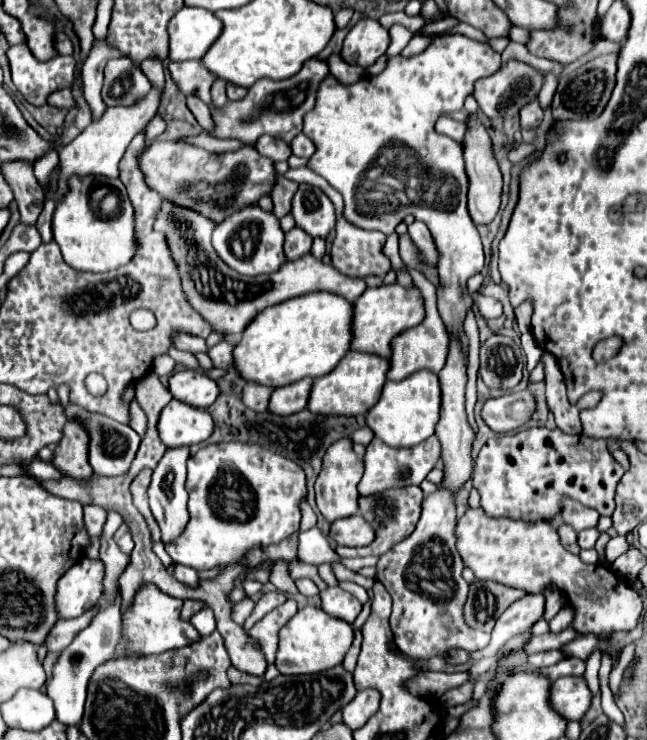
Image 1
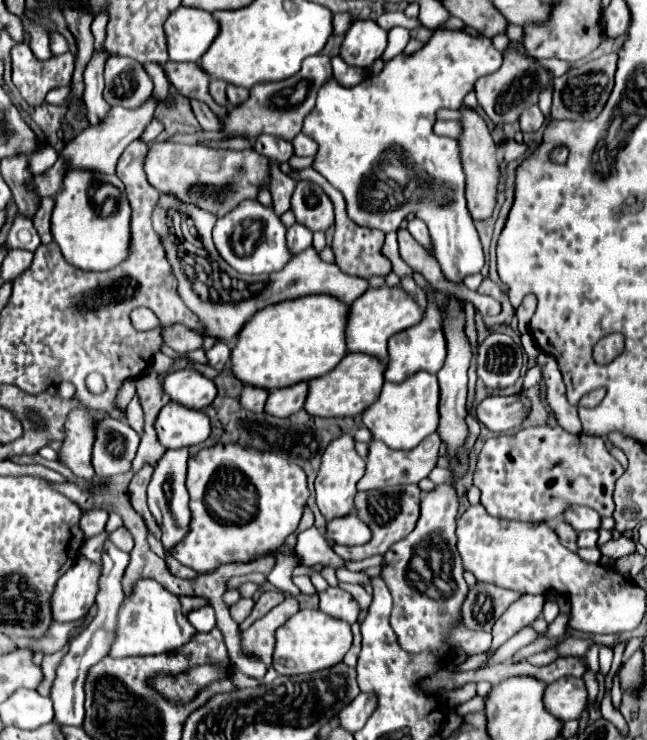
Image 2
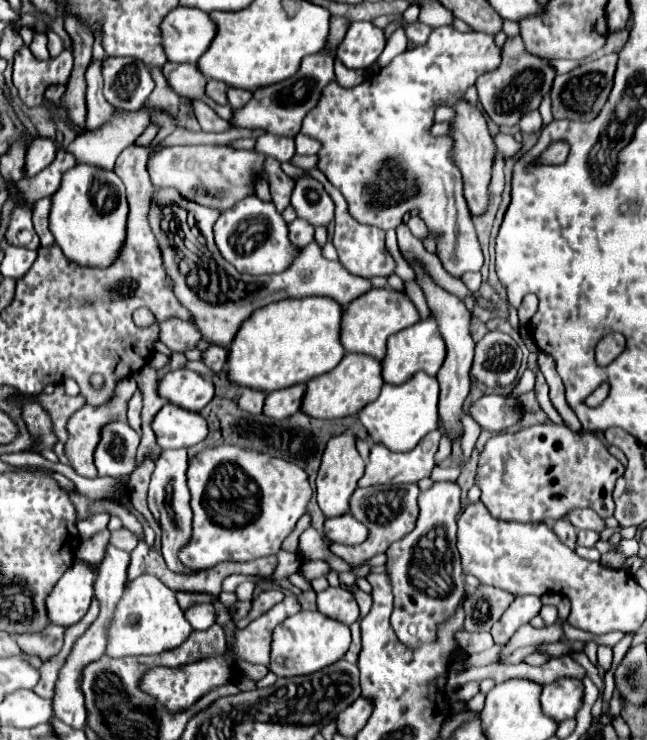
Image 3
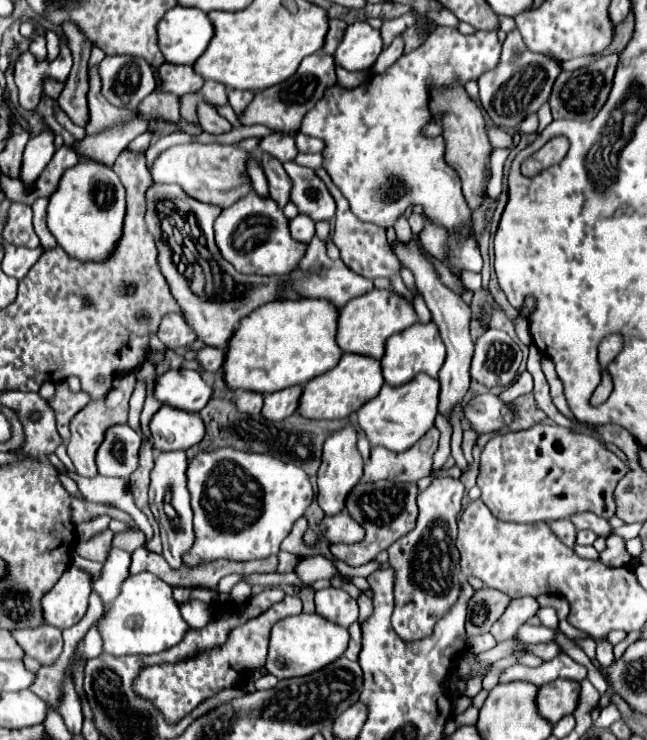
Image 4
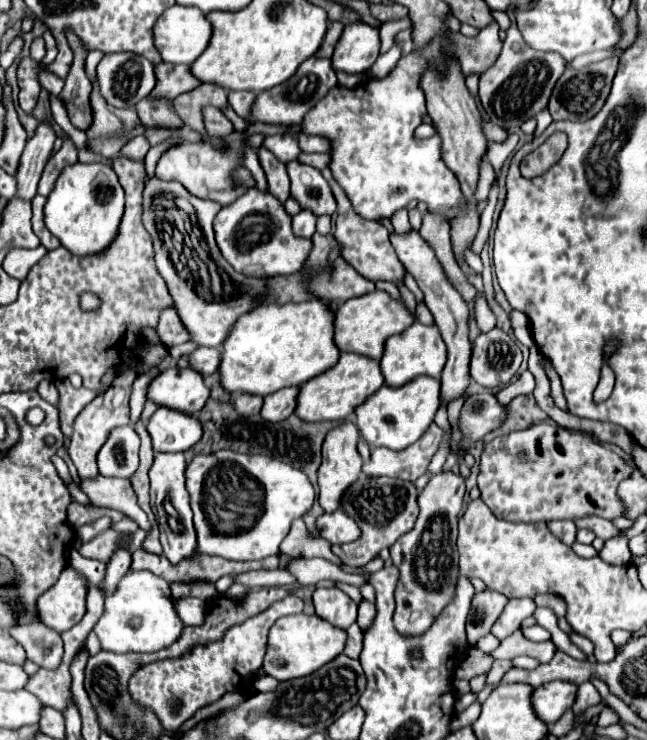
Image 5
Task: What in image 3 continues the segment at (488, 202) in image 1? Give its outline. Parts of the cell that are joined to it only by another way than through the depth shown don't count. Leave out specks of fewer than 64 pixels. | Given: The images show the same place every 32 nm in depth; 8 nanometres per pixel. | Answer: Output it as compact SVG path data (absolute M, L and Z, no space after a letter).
M460 100L460 104L456 104L454 108L456 118L452 120L454 124L454 160L460 166L460 172L464 176L464 198L468 202L468 208L472 212L472 216L482 216L488 212L490 206L490 182L492 182L492 164L494 164L494 156L496 156L496 144L488 132L486 120L480 114L480 110L464 100Z

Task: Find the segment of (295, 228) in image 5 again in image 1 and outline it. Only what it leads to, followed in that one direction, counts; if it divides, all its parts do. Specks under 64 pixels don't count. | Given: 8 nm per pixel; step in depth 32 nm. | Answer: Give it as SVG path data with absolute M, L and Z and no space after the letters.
M292 228L286 234L286 242L284 242L284 256L288 262L302 258L304 254L308 254L312 246L312 240L308 240L308 236L304 236L304 232L300 232L300 228Z

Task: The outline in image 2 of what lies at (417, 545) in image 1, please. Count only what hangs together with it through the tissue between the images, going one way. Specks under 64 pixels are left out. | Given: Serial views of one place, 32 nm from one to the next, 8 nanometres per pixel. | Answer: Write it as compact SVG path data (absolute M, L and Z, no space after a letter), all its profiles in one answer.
M438 484L432 492L422 494L422 502L420 502L420 520L416 524L416 528L400 542L396 542L386 554L384 554L384 562L382 562L382 572L380 578L386 582L392 598L394 598L394 608L392 608L392 616L390 616L390 626L398 636L398 644L412 654L420 654L420 652L436 652L444 646L448 648L462 648L466 654L480 654L484 650L488 650L492 636L488 632L476 632L476 630L468 630L462 622L462 604L466 600L468 594L468 584L462 578L462 560L460 554L456 550L456 514L458 514L458 496L454 486L450 484Z

